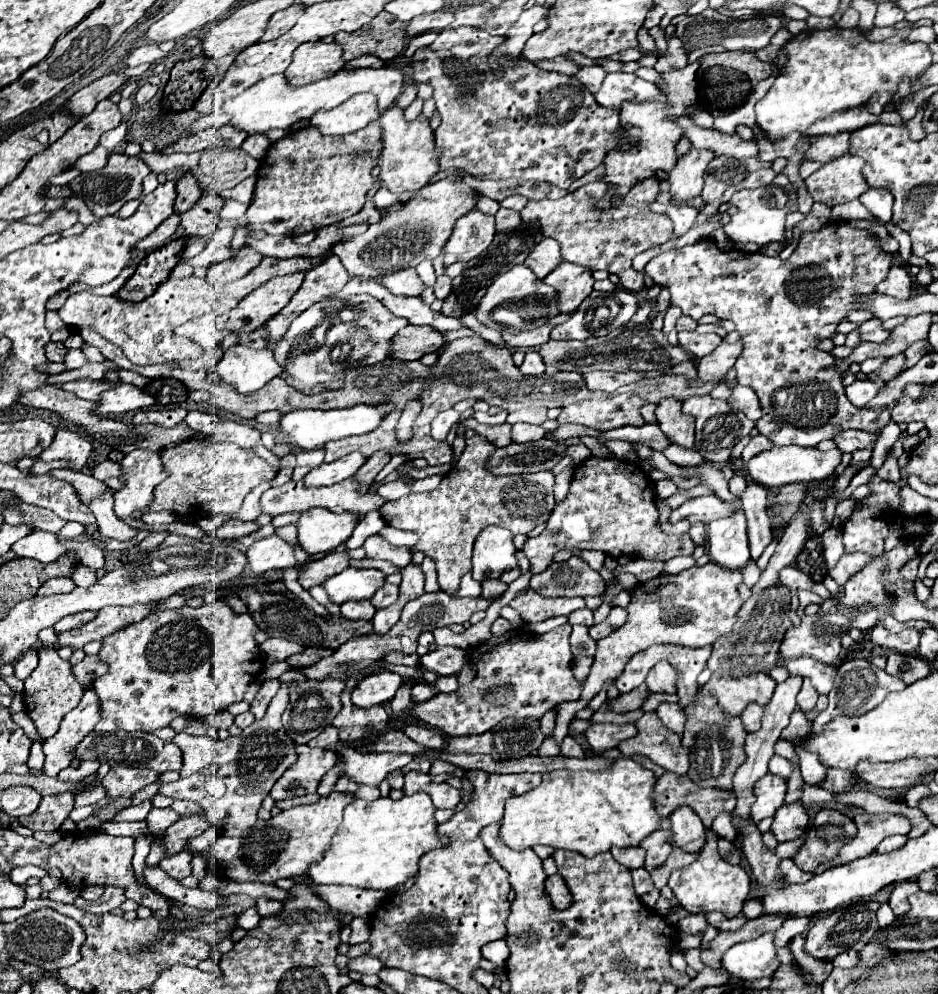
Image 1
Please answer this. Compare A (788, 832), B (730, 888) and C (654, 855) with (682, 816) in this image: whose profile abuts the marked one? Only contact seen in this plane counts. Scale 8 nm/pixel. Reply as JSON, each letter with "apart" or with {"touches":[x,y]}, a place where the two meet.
{"A":"apart","B":{"touches":[705,840]},"C":{"touches":[671,837]}}

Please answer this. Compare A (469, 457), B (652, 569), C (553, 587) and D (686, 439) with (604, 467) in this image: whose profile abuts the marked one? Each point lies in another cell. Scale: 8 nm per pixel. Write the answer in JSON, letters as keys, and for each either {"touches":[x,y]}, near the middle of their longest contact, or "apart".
{"A":{"touches":[551,511]},"B":{"touches":[648,559]},"C":{"touches":[544,568]},"D":"apart"}

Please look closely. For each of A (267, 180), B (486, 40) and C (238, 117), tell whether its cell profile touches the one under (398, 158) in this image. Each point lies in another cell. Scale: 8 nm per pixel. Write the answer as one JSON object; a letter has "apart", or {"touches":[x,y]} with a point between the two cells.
{"A":{"touches":[381,141]},"B":{"touches":[437,149]},"C":{"touches":[386,108]}}

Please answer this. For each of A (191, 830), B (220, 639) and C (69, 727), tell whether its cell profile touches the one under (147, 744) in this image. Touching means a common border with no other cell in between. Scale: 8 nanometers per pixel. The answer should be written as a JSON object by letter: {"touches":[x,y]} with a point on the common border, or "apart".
{"A":"apart","B":{"touches":[122,730]},"C":{"touches":[79,743]}}

